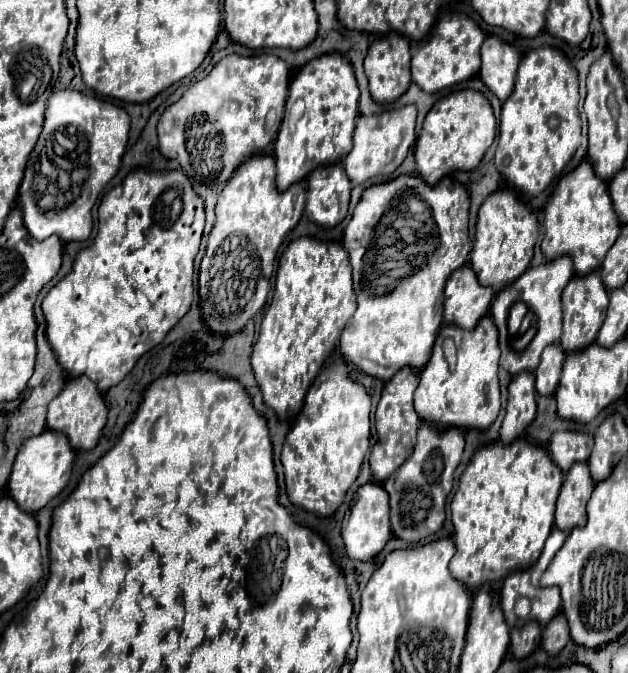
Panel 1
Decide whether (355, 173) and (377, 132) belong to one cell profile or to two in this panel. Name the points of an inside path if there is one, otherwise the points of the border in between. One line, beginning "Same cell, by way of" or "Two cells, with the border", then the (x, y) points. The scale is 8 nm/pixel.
Same cell, by way of (375, 163)

